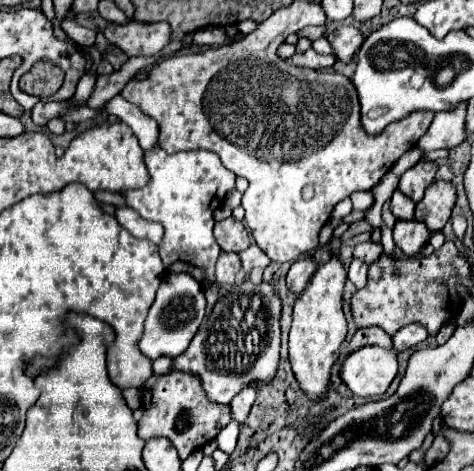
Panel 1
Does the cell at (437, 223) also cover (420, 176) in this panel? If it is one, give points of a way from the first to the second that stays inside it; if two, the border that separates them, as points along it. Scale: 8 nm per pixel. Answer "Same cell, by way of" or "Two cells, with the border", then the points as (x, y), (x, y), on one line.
Two cells, with the border (416, 203), (422, 200), (425, 191), (432, 185), (432, 182), (435, 181)

